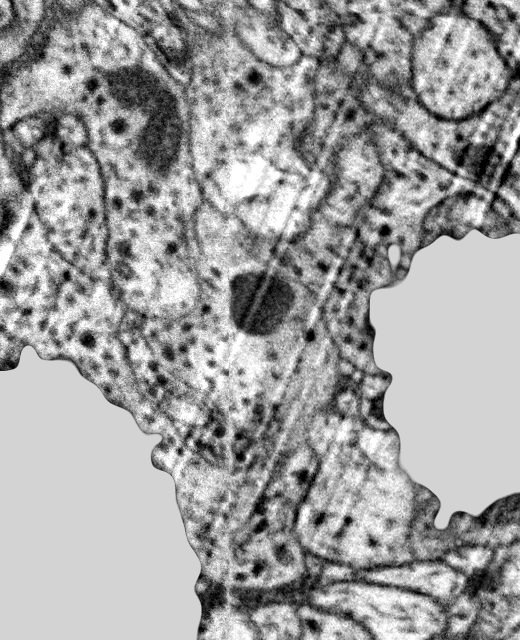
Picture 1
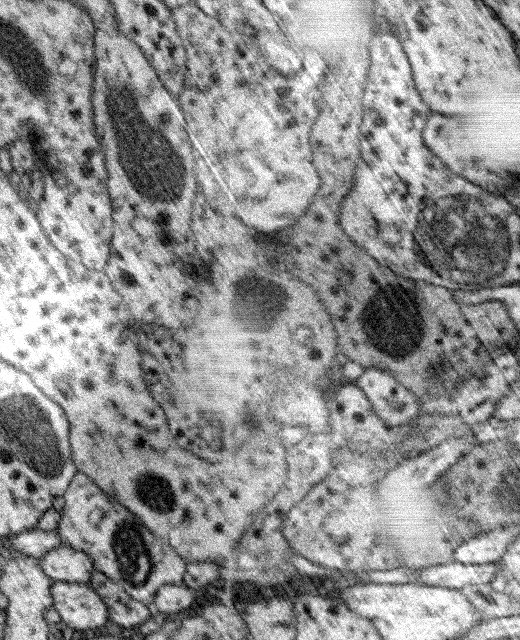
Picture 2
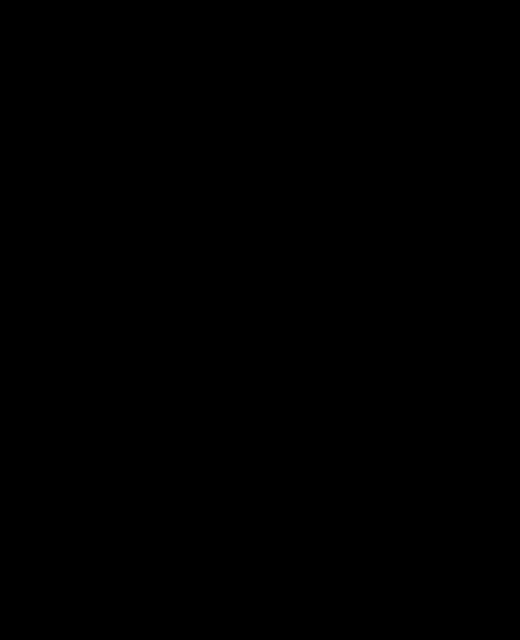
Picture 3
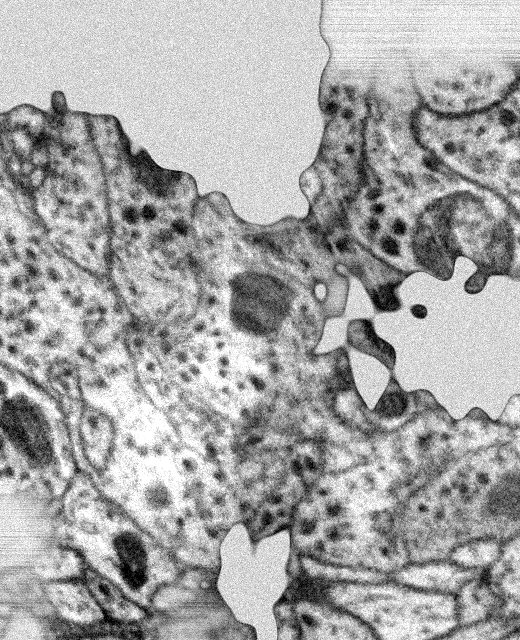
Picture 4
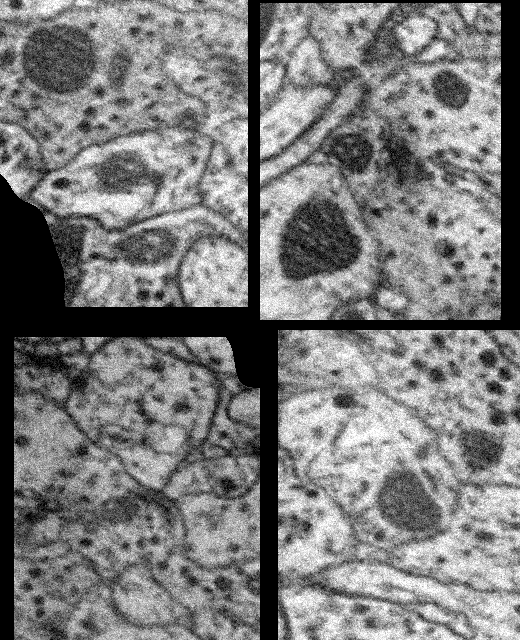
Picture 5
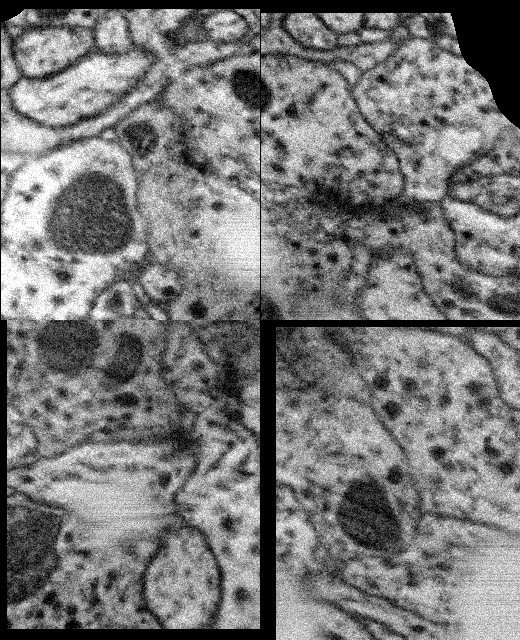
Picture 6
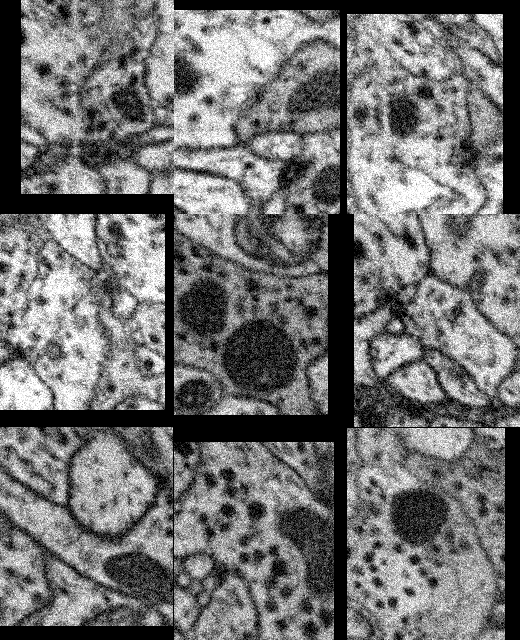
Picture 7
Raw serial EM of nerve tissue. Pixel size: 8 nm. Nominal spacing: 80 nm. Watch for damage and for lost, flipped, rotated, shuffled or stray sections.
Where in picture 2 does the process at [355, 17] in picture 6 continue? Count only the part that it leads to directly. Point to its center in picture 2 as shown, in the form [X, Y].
[77, 604]

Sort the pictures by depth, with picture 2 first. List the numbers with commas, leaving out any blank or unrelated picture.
2, 4, 1, 7, 5, 6

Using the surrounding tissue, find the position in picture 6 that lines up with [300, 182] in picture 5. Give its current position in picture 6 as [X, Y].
[87, 156]

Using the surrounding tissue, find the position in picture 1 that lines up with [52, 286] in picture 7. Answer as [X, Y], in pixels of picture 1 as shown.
[61, 303]

